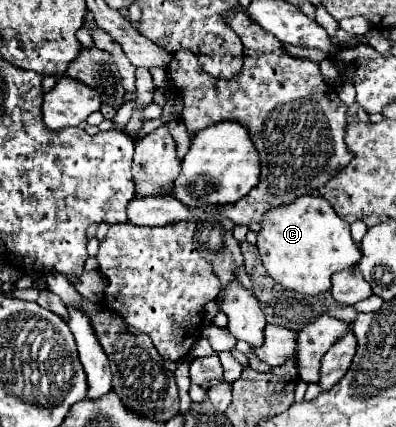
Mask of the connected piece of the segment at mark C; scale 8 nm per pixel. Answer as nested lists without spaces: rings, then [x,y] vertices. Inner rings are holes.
[[[306,195],[290,205],[270,209],[260,227],[258,251],[266,271],[282,287],[296,293],[326,293],[330,289],[330,275],[356,267],[362,257],[350,237],[350,223],[346,223],[320,195]]]

